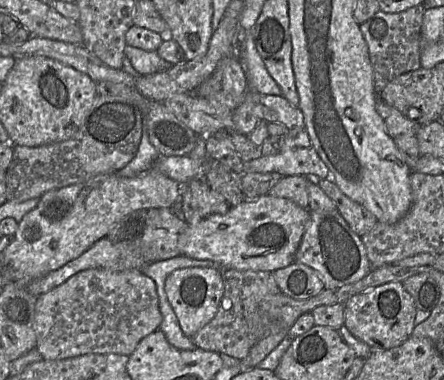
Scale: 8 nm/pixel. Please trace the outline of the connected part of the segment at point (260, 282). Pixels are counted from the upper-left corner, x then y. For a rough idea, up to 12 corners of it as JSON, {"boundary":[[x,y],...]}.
{"boundary":[[222,269],[215,317],[196,348],[246,358],[251,314],[281,293],[272,273]]}

